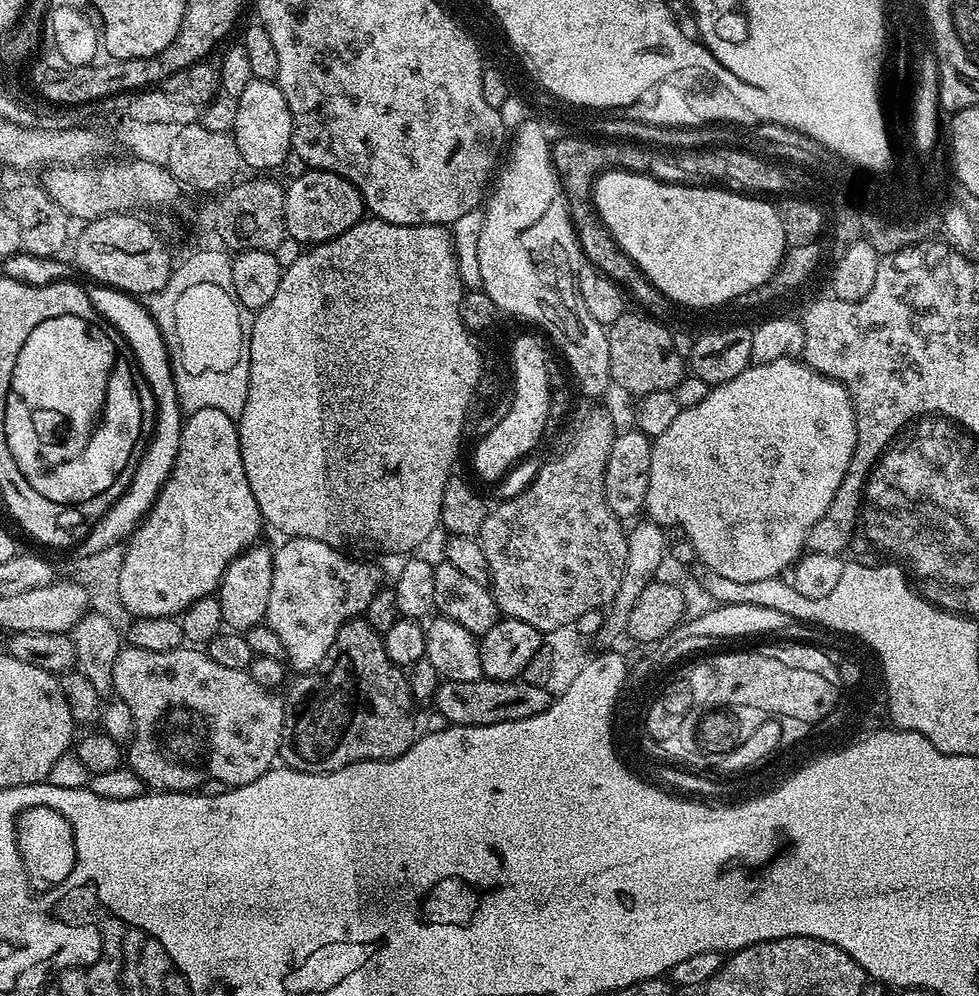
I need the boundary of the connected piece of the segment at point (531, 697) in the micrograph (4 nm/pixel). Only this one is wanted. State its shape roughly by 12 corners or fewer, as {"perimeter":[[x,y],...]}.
{"perimeter":[[523,678],[443,681],[434,705],[451,725],[521,721],[552,694]]}

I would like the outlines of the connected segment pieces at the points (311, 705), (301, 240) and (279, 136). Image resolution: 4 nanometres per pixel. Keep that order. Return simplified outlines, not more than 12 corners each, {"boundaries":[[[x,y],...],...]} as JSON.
{"boundaries":[[[364,618],[286,693],[300,772],[416,743],[405,669]],[[304,170],[285,191],[285,230],[302,246],[333,240],[365,212],[333,172]],[[253,80],[238,98],[241,161],[276,168],[292,152],[279,83]]]}

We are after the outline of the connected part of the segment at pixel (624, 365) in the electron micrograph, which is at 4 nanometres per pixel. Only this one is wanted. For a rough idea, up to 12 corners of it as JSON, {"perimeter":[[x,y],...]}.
{"perimeter":[[625,311],[607,329],[613,385],[675,391],[685,357],[670,328]]}

